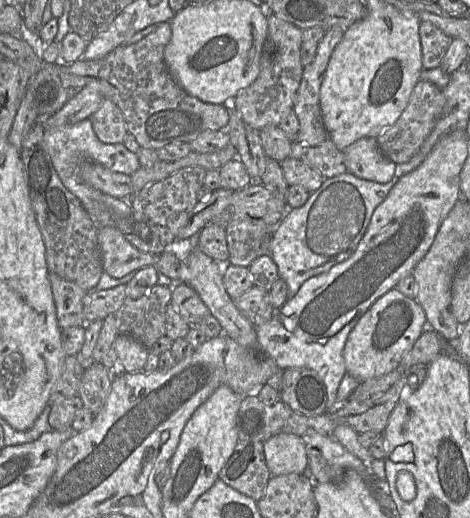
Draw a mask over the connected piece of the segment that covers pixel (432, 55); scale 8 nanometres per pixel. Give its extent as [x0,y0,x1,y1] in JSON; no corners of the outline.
[419,21,453,69]

